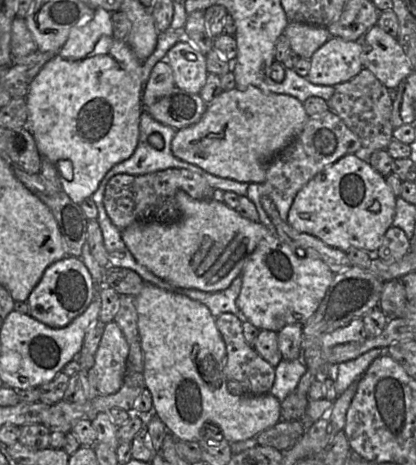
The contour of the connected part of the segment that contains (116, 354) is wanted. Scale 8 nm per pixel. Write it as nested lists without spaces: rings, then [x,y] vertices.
[[[114,322],[106,323],[94,355],[96,388],[100,395],[116,393],[123,384],[129,344],[119,326]]]

